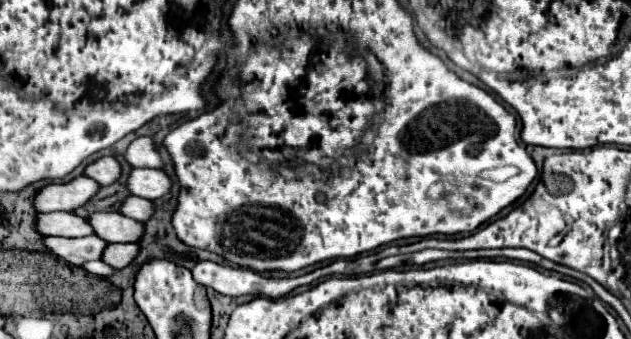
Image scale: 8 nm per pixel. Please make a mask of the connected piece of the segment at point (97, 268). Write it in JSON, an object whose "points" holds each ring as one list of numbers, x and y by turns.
{"points":[[97,260,97,262,89,262,89,264,81,264,81,268,83,270,87,270,87,272,91,272,91,274,95,274,95,276,111,276,115,270,113,268,109,268,105,262,101,262,101,260]]}

